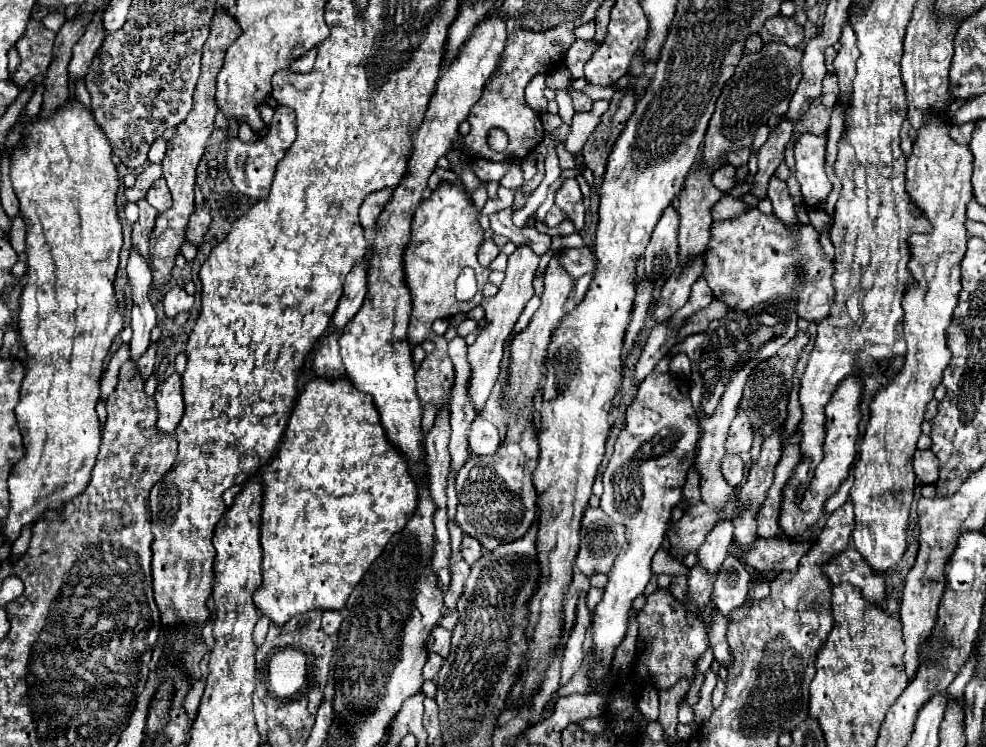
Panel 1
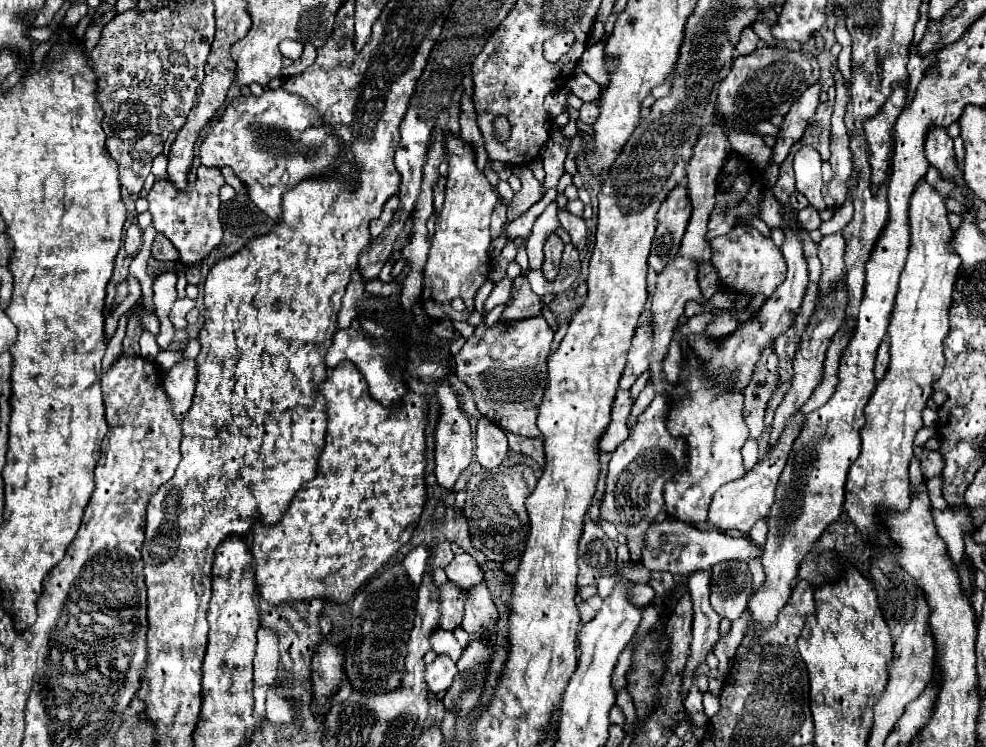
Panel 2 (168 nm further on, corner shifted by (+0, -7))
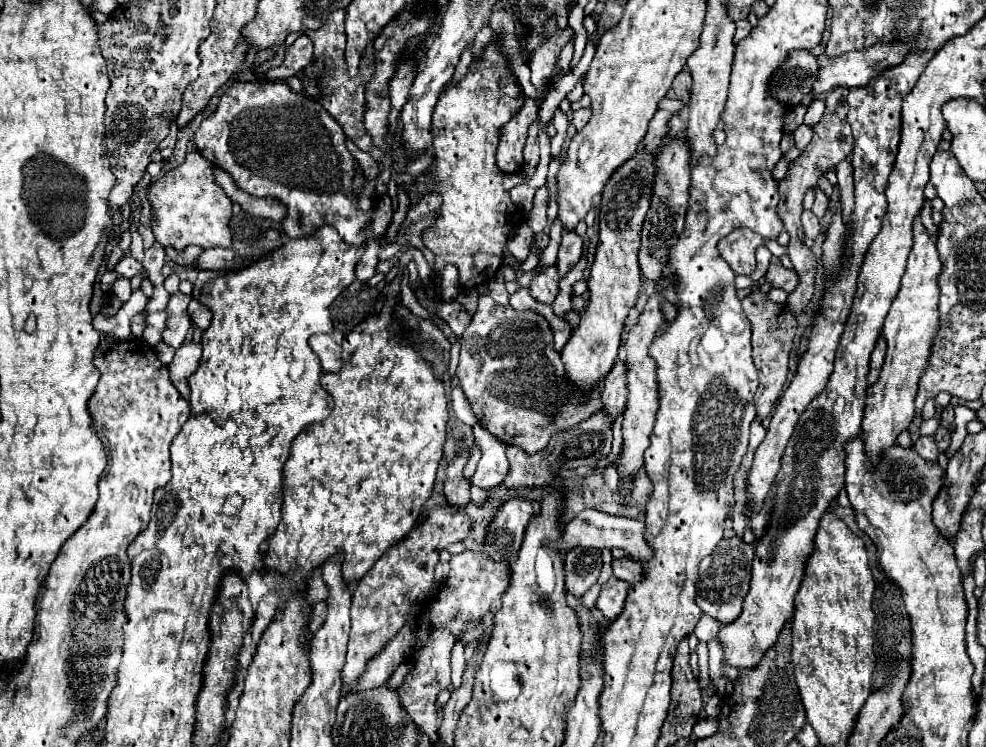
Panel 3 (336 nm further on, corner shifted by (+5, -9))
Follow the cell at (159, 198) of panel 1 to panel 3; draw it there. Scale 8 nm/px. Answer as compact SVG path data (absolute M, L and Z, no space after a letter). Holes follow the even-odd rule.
M198 151L188 153L180 167L154 179L148 189L148 201L152 205L152 231L160 245L174 249L184 249L188 245L198 245L202 249L232 245L232 233L228 229L232 201L216 183L212 163Z

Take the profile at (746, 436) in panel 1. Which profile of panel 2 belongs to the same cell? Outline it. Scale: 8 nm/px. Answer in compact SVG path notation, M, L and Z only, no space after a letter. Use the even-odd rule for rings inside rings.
M767 343L765 351L761 351L759 363L755 365L755 373L751 375L749 385L745 387L745 419L751 431L749 435L751 439L759 439L759 435L765 429L763 425L765 409L773 391L779 385L777 365L779 365L779 357L775 355L773 343Z

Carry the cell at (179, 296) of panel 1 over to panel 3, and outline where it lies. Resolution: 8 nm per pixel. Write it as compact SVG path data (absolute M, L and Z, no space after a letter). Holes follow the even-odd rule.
M180 291L174 293L168 301L166 313L168 313L168 321L166 321L166 331L162 335L162 339L172 345L172 347L180 347L188 329L192 327L190 315L188 315L188 303L190 303L190 295L182 295Z

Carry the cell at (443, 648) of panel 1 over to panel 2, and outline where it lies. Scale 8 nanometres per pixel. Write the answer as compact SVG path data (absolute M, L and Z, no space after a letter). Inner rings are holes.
M439 627L435 633L431 633L431 651L435 651L437 655L445 653L453 661L459 661L461 653L463 653L463 647L457 643L453 631L445 631L445 629Z

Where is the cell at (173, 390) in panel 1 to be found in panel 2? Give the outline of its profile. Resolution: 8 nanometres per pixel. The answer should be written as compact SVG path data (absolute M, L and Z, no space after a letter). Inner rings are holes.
M181 359L165 375L165 391L171 399L173 413L181 421L191 407L197 383L197 363L195 359Z

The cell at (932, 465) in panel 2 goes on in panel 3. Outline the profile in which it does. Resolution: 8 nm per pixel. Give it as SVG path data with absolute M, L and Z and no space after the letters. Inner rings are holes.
M920 437L920 439L914 443L914 449L918 451L918 455L920 455L922 459L926 459L926 461L930 461L930 463L936 463L936 459L938 459L938 455L940 455L940 451L938 451L938 447L936 447L936 443L934 443L932 437Z

